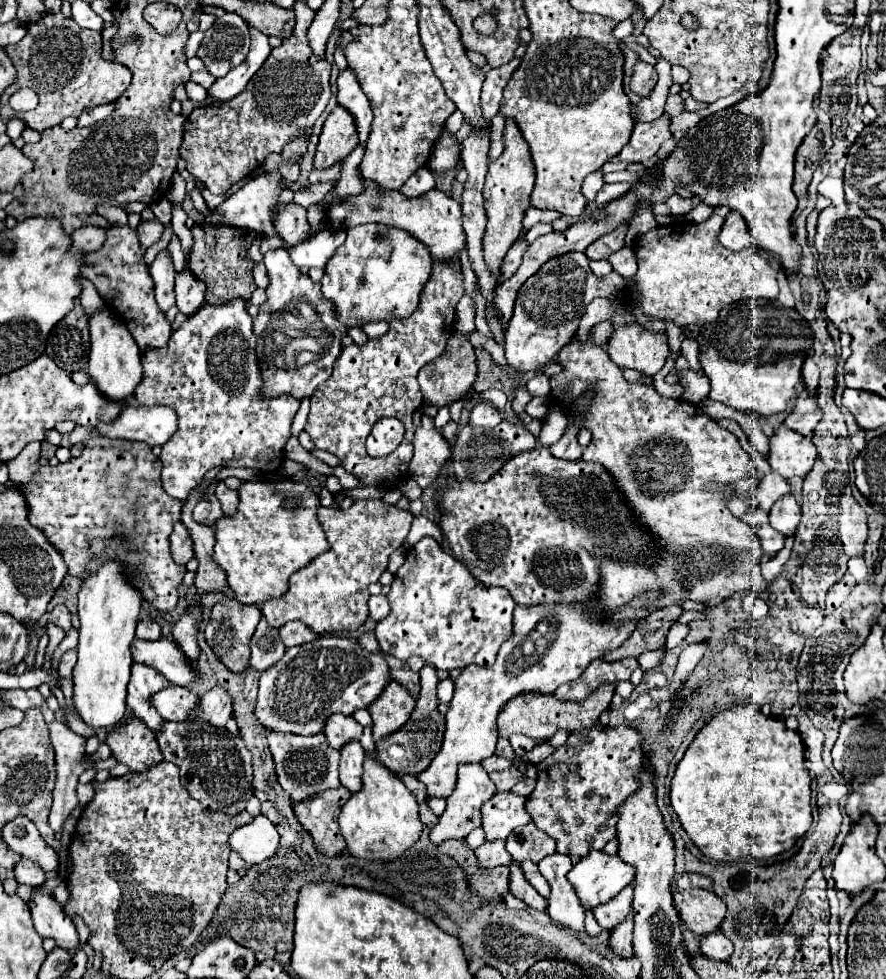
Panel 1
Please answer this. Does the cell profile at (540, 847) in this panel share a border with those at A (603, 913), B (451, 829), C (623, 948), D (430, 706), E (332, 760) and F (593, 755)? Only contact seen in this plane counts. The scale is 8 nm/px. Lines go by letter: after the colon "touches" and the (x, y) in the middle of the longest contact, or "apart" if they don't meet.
A: apart
B: apart
C: apart
D: apart
E: apart
F: touches (546, 834)

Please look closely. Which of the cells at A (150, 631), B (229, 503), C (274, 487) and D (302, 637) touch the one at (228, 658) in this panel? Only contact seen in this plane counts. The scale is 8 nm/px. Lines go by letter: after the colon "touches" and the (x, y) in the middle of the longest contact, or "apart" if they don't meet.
A: apart
B: apart
C: touches (246, 603)
D: apart

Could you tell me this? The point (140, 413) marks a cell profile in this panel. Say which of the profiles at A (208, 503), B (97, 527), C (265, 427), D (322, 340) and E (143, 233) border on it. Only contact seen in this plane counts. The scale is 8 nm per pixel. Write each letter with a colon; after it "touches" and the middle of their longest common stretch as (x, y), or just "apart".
A: apart
B: touches (126, 440)
C: touches (173, 411)
D: apart
E: apart

